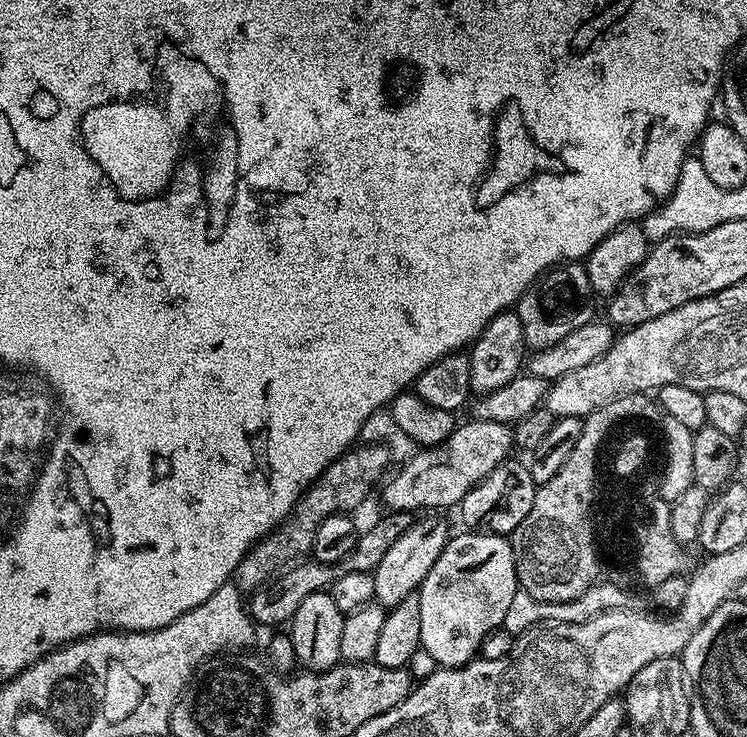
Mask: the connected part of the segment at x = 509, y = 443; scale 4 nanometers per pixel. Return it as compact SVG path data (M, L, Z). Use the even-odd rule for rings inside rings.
M475 418L469 419L469 424L461 423L446 438L446 442L435 444L432 448L420 448L416 453L393 474L387 477L388 485L384 488L384 500L393 512L419 513L421 510L444 510L440 508L455 509L460 503L460 499L466 495L475 484L485 480L494 469L509 459L514 448L514 432L507 424L498 422L486 422Z

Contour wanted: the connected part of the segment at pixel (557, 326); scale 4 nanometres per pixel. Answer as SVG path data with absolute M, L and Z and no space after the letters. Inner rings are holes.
M565 262L549 268L536 283L521 294L514 305L522 322L525 345L535 351L546 350L554 346L554 342L562 342L566 334L574 334L578 326L589 324L594 319L592 300L594 301L594 293L583 263Z

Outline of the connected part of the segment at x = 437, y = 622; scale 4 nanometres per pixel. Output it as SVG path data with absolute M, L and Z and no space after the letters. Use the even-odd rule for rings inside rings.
M468 530L463 533L465 536L453 535L448 541L448 545L442 550L442 554L438 558L438 562L434 562L434 566L430 566L430 574L426 574L426 578L420 583L418 595L420 597L420 605L422 606L422 634L420 635L420 647L429 652L437 666L441 668L460 668L470 661L479 653L480 644L484 641L484 637L497 631L503 625L506 618L506 610L510 610L510 602L514 602L514 594L518 591L516 582L516 567L514 566L514 554L512 553L511 543L503 535L489 534L483 530Z

